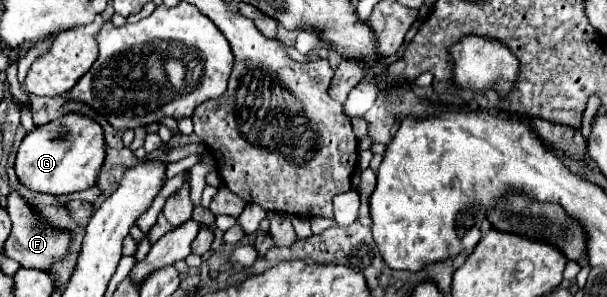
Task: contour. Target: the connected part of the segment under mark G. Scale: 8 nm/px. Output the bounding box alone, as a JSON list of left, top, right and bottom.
[16,112,106,194]

